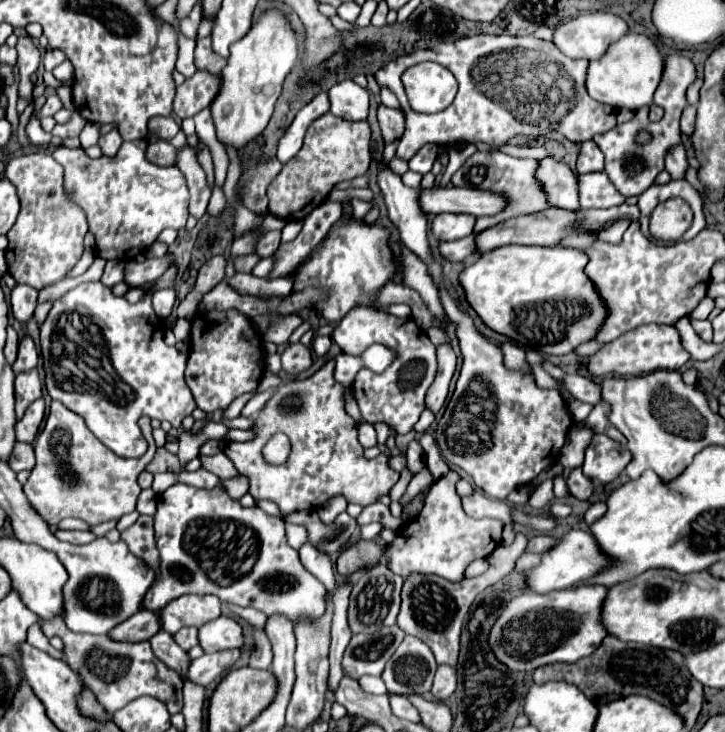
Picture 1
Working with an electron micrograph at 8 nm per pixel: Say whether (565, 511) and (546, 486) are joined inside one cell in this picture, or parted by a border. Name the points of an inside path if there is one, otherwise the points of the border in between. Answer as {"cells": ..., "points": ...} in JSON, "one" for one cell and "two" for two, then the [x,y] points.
{"cells":"two","points":[[545,512],[546,510],[548,510],[548,506],[551,506],[554,503],[554,500],[557,499]]}

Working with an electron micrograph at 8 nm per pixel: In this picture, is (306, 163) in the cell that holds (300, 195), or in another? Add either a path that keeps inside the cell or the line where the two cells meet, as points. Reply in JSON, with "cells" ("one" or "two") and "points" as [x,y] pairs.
{"cells":"one","points":[[305,179]]}

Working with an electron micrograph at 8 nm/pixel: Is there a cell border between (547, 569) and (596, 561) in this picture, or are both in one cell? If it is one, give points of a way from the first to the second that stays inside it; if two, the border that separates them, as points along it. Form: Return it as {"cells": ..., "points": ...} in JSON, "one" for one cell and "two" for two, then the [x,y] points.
{"cells":"one","points":[[573,571]]}

